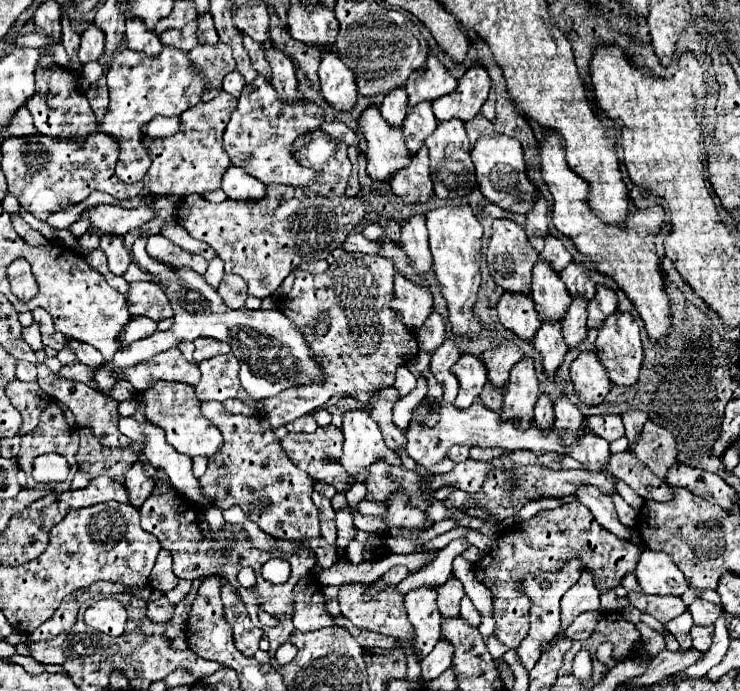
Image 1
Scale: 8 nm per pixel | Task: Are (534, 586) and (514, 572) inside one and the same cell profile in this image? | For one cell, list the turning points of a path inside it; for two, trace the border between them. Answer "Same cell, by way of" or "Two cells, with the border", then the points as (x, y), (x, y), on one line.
Two cells, with the border (530, 626), (529, 609), (531, 608), (531, 598), (524, 594), (524, 589), (522, 588), (524, 578), (534, 576), (540, 572), (554, 571), (566, 562)

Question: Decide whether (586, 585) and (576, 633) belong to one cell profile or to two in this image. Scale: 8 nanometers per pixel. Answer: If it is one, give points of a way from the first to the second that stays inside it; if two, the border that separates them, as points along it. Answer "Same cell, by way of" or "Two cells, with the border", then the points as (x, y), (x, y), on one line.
Two cells, with the border (566, 630), (566, 628), (569, 628), (569, 625), (579, 615), (581, 615), (581, 613), (599, 610)

